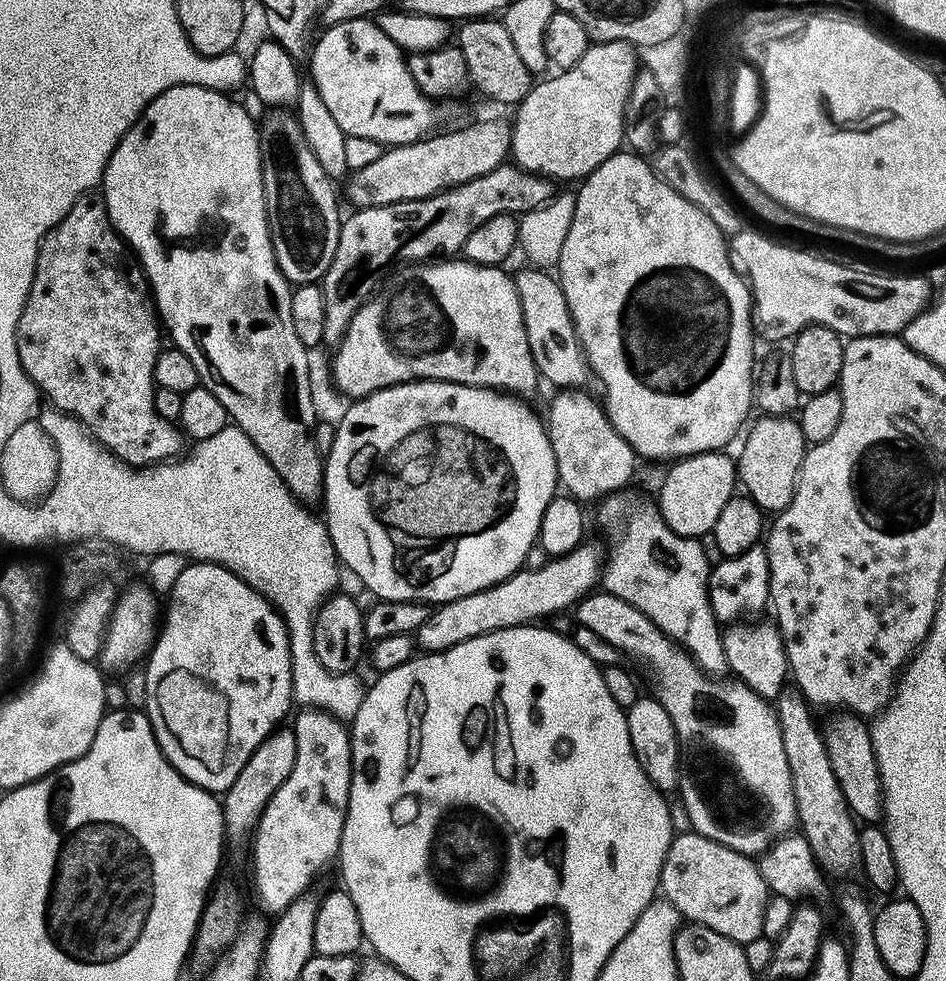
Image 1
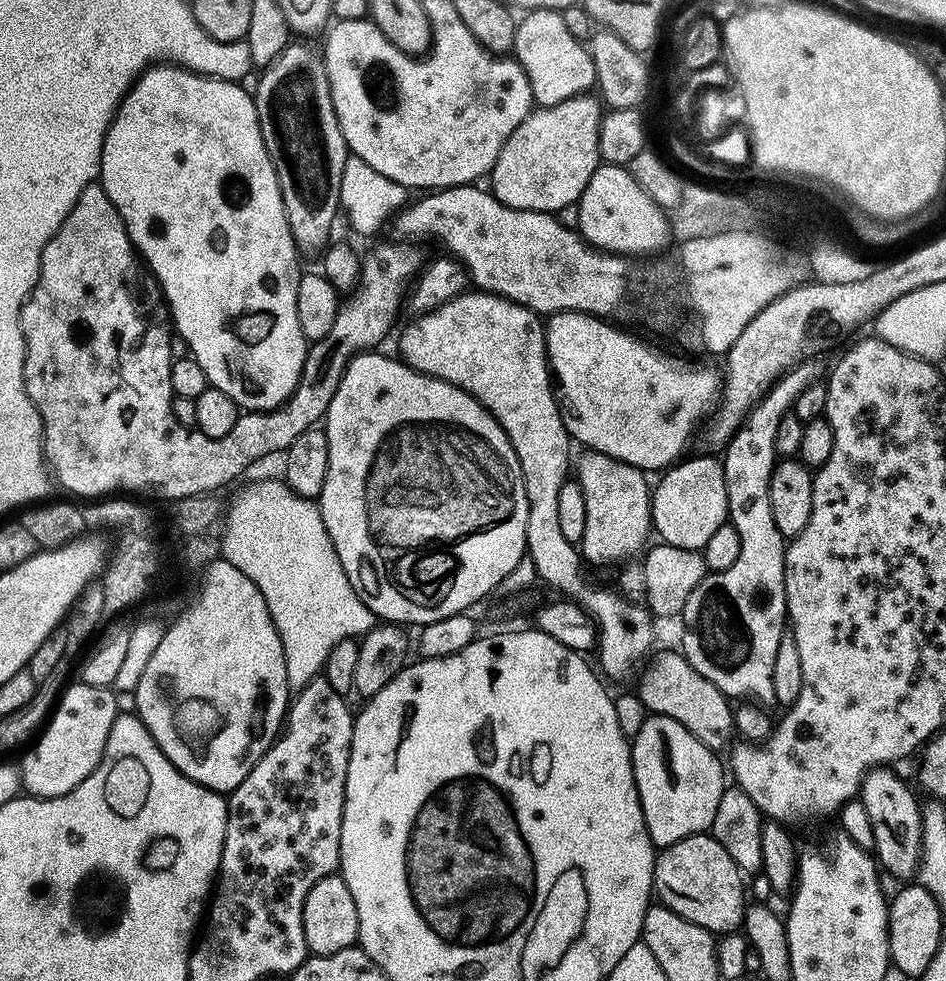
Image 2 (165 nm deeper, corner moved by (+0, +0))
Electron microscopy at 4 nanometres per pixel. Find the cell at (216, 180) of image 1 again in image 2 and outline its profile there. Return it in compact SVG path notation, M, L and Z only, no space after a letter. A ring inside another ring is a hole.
M167 62L149 66L144 69L144 73L138 77L137 80L132 81L131 90L126 93L124 100L118 106L116 117L110 122L108 133L104 139L102 146L102 162L100 163L100 175L98 183L106 190L106 194L110 198L110 202L114 202L114 206L118 210L118 214L122 218L122 222L126 226L128 236L132 239L132 245L135 246L137 253L141 260L144 261L149 272L156 278L156 283L159 284L161 292L164 293L164 298L170 313L170 319L174 325L175 331L182 339L188 343L187 351L198 362L198 366L202 366L202 371L206 373L209 385L218 390L222 390L222 394L230 394L230 398L234 398L234 402L240 405L241 409L249 412L269 412L271 408L281 407L294 394L294 390L300 381L300 375L304 369L304 363L308 357L308 349L310 347L309 341L304 339L302 334L302 326L298 326L298 282L302 275L302 267L300 268L300 260L302 261L301 253L298 251L292 231L288 225L286 218L286 206L282 202L282 190L278 186L278 174L272 165L272 156L266 150L266 142L262 138L262 130L258 122L258 114L256 113L256 102L253 93L249 89L242 87L238 82L230 80L216 80L213 76L200 76L197 72L192 72L188 68L181 68L175 64Z

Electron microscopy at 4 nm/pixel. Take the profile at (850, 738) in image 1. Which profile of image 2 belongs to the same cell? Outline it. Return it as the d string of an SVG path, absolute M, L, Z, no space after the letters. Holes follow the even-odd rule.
M892 766L872 768L864 775L860 784L858 799L870 814L870 826L874 826L874 856L879 867L889 872L898 882L908 882L917 875L920 867L922 846L921 801L916 801L917 793L896 773ZM916 795L916 796L915 796ZM885 868L885 869L884 869ZM912 876L912 877L911 877Z

